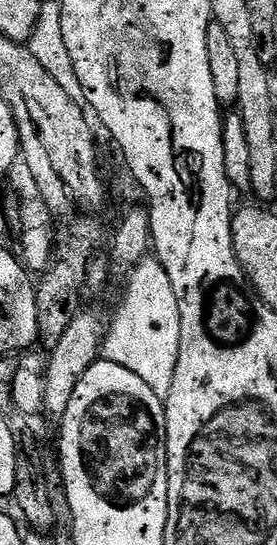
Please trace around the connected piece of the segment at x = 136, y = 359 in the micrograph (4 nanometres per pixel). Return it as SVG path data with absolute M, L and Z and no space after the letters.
M148 257L130 268L127 288L123 291L123 300L115 311L115 316L109 319L106 335L103 336L102 358L110 363L129 369L129 373L137 373L157 397L166 401L169 389L173 385L173 373L177 369L177 353L181 345L181 313L177 309L177 293L173 293L173 284L169 282L169 273L159 264L159 260Z

